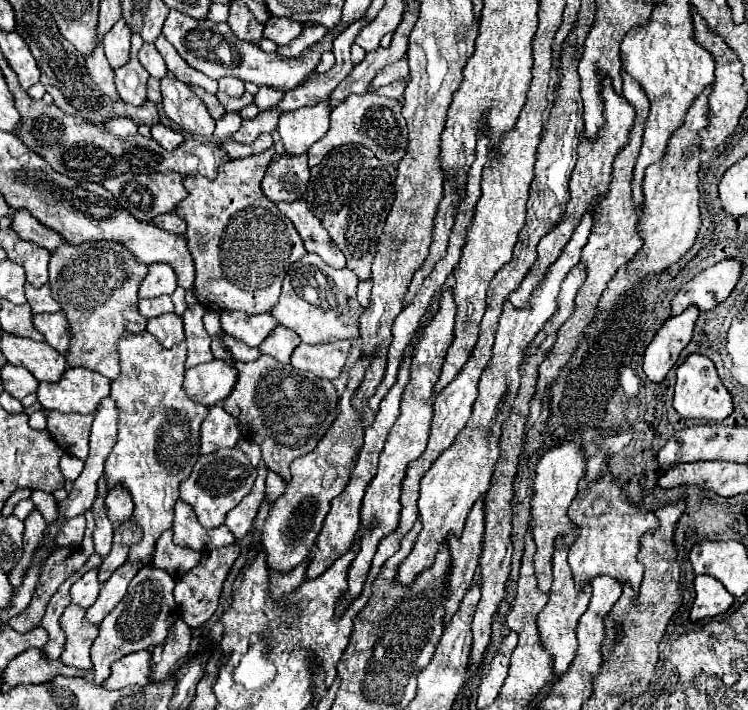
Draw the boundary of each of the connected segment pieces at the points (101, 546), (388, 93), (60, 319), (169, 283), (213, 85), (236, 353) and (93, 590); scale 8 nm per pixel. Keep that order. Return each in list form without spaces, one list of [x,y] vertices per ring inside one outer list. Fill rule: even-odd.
[[[104,477],[98,481],[98,497],[92,505],[92,515],[94,515],[94,521],[96,521],[96,527],[94,527],[94,533],[92,533],[92,539],[94,539],[94,553],[98,553],[100,557],[106,557],[110,553],[110,547],[112,547],[112,535],[114,535],[114,527],[112,523],[108,521],[108,515],[106,515],[106,481]]]
[[[402,79],[402,81],[394,81],[394,83],[386,85],[386,87],[380,87],[376,93],[378,93],[378,95],[384,95],[384,97],[392,97],[392,99],[398,99],[398,101],[402,101],[404,87],[406,87],[406,81]]]
[[[62,311],[58,313],[42,313],[34,315],[36,329],[46,337],[46,343],[50,343],[58,353],[66,355],[70,345],[70,327]]]
[[[154,263],[150,265],[150,271],[146,279],[140,285],[140,297],[160,297],[160,295],[172,295],[176,291],[176,275],[174,269],[166,263]]]
[[[160,35],[160,37],[156,39],[154,45],[156,45],[156,49],[160,51],[160,55],[164,57],[168,71],[174,73],[176,79],[180,79],[182,83],[188,83],[188,85],[202,87],[204,91],[216,95],[216,91],[218,91],[218,83],[216,83],[214,79],[210,79],[210,77],[206,77],[206,75],[194,71],[194,69],[192,69],[192,67],[190,67],[190,65],[188,65],[188,63],[176,53],[176,51],[174,51],[174,47],[166,41],[164,35]]]
[[[224,335],[222,341],[224,341],[224,345],[230,349],[230,353],[232,353],[232,357],[234,357],[236,361],[254,361],[254,359],[260,357],[260,351],[258,351],[258,349],[252,349],[252,347],[248,349],[248,347],[244,347],[242,343],[234,341],[230,335]]]
[[[90,569],[84,577],[80,577],[74,585],[72,585],[72,591],[70,591],[70,595],[72,595],[72,603],[74,605],[78,605],[78,607],[82,607],[82,609],[88,609],[94,601],[96,601],[96,597],[98,597],[98,593],[100,593],[100,583],[98,583],[98,569]]]

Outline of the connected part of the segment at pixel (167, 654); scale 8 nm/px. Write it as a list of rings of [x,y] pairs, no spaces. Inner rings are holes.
[[[178,619],[174,627],[170,627],[170,635],[152,651],[152,669],[154,681],[164,681],[170,677],[170,671],[176,669],[178,661],[190,653],[192,629],[184,619]]]

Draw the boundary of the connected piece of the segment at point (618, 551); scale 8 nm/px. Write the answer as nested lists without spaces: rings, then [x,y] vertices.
[[[606,475],[578,489],[574,501],[568,507],[568,517],[580,527],[580,535],[570,545],[568,553],[568,565],[572,567],[576,587],[582,589],[584,583],[592,581],[596,575],[610,575],[620,583],[630,583],[632,589],[638,591],[642,581],[642,565],[638,563],[636,555],[640,551],[642,535],[646,531],[658,529],[656,515],[630,503],[620,483]]]

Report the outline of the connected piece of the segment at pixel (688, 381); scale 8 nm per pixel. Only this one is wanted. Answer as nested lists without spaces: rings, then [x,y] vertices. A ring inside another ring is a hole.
[[[692,353],[678,367],[674,409],[686,419],[704,419],[704,421],[724,421],[732,413],[732,395],[722,385],[716,367],[708,357],[700,353]]]

